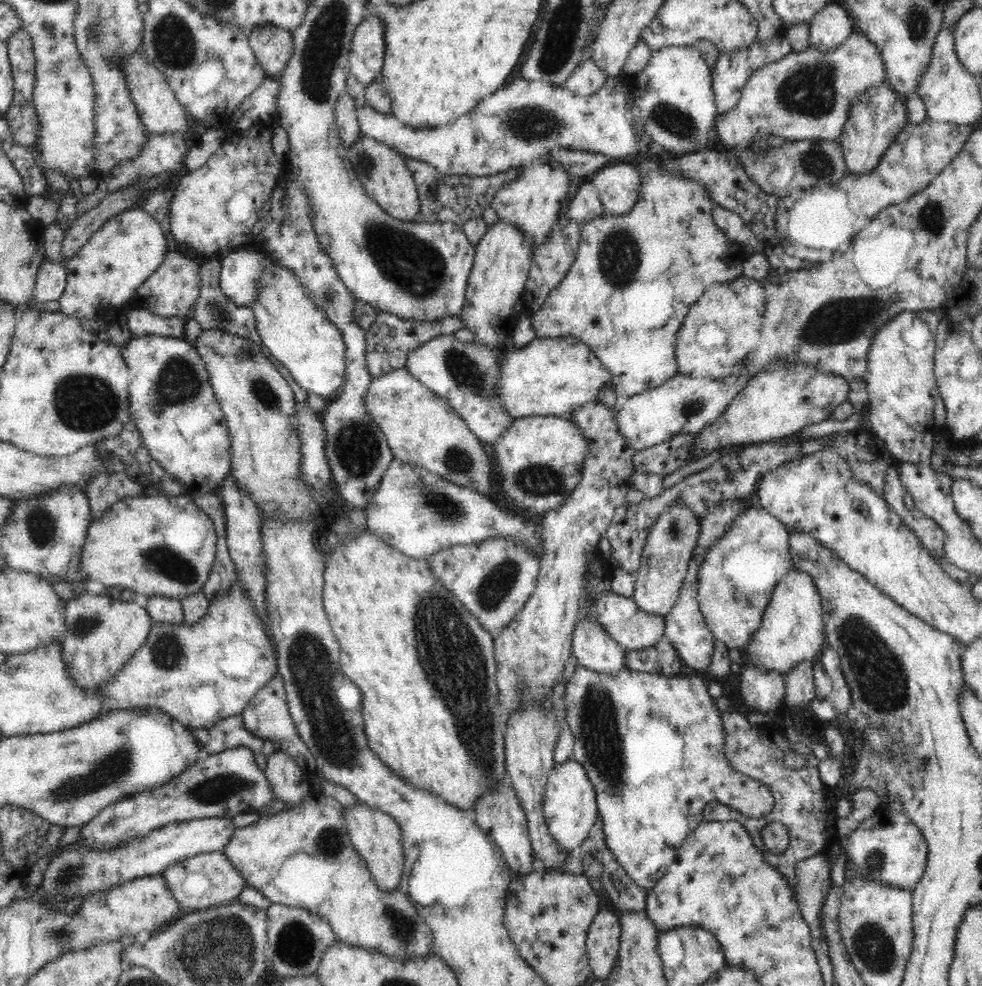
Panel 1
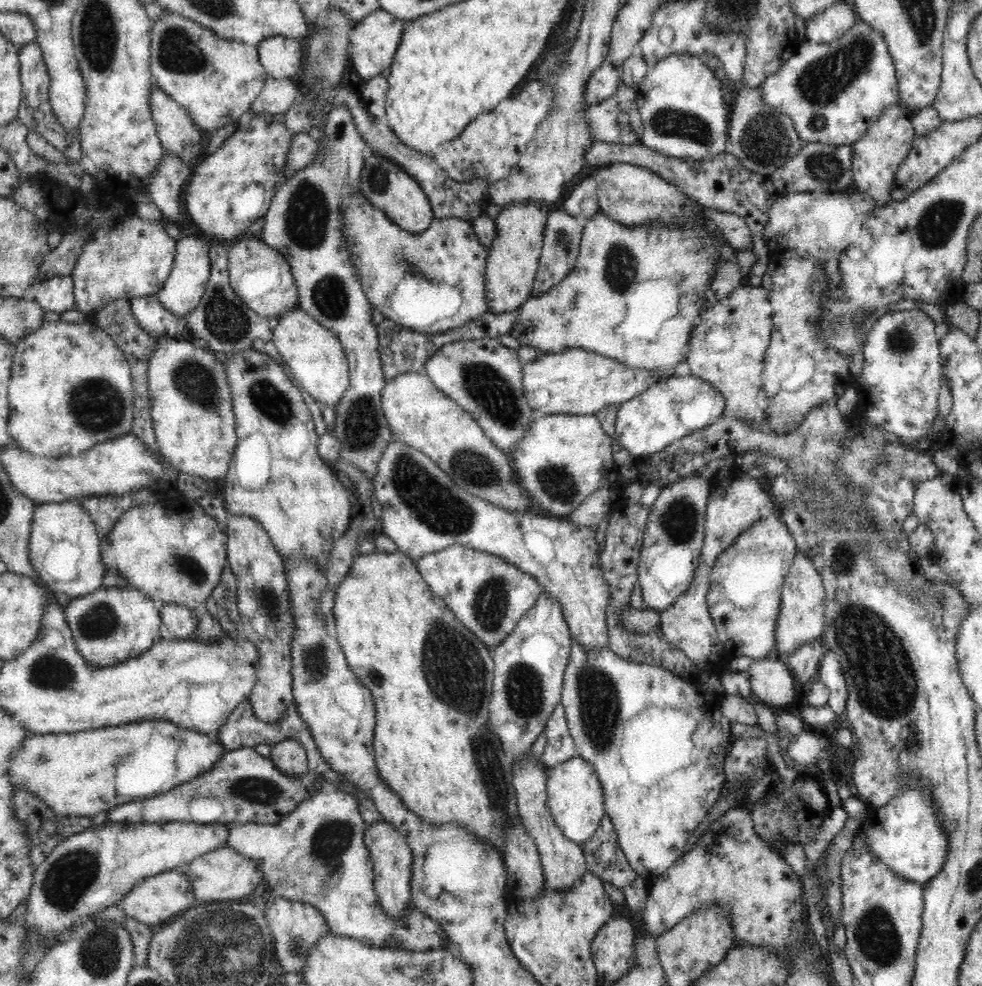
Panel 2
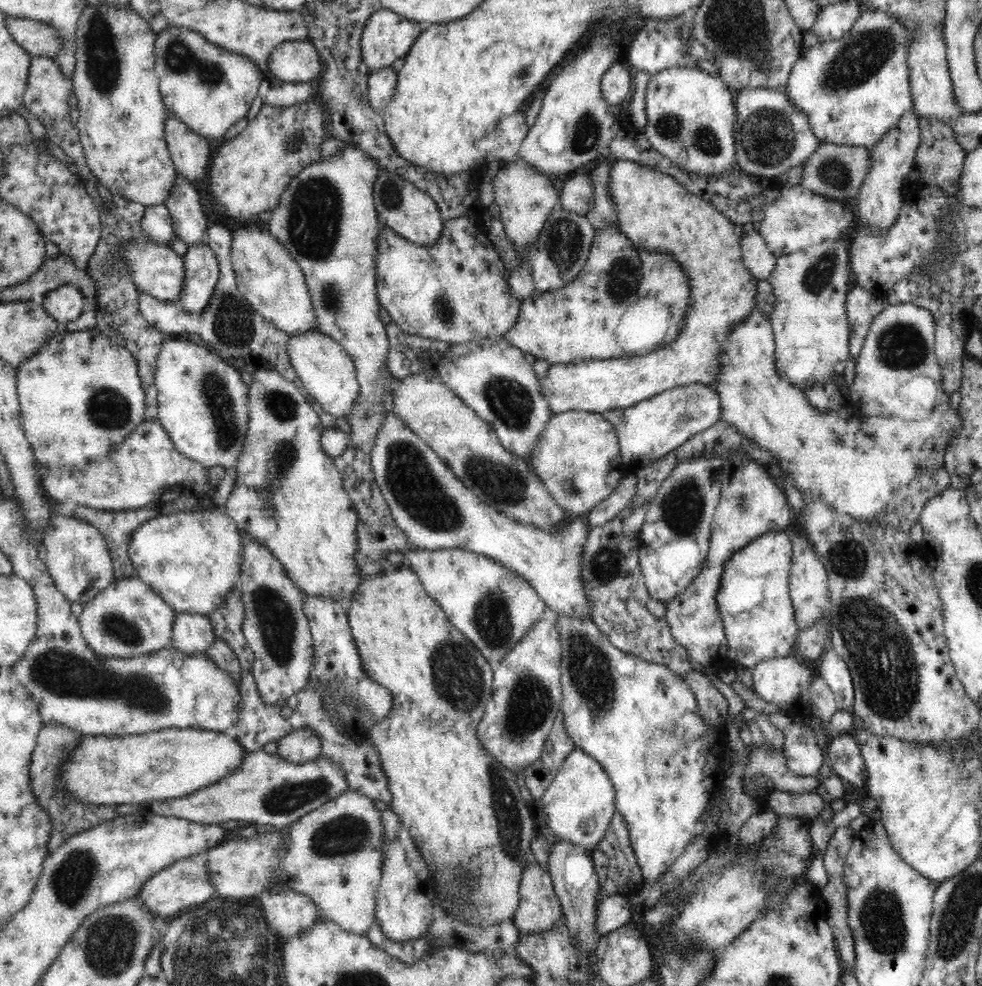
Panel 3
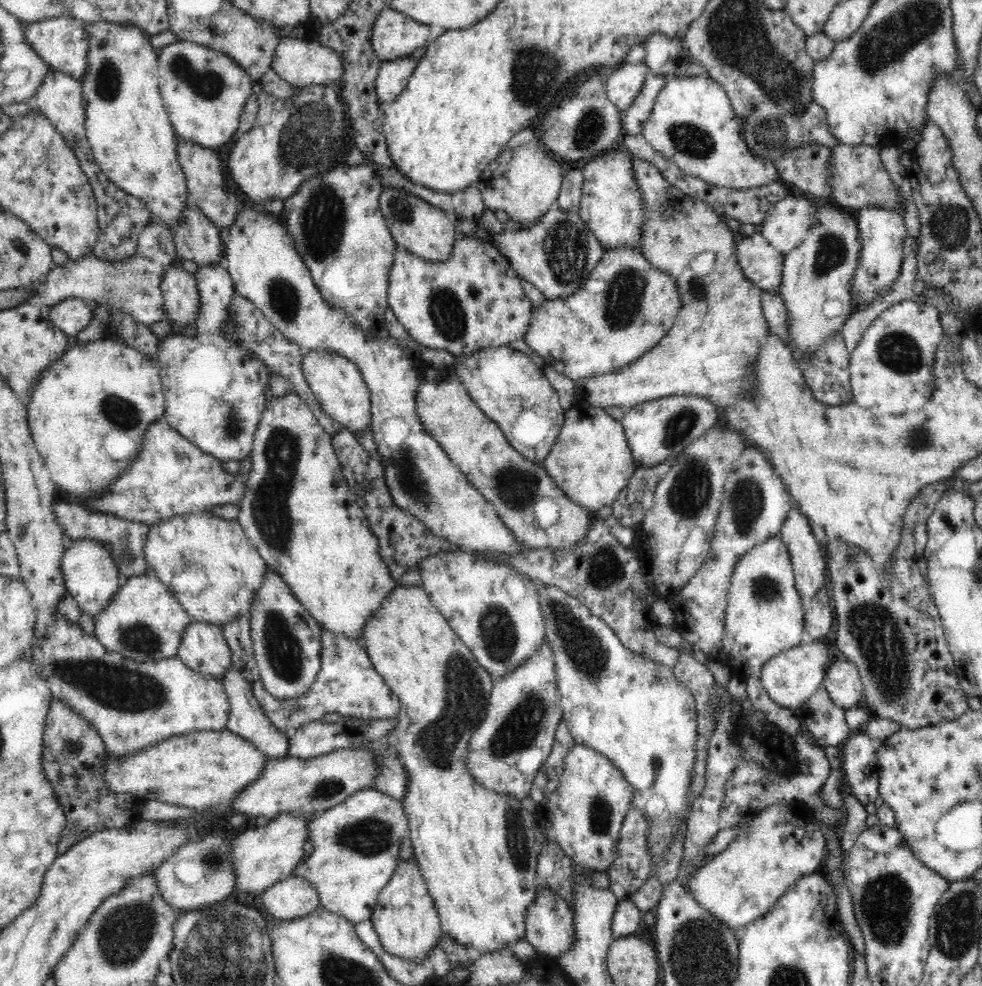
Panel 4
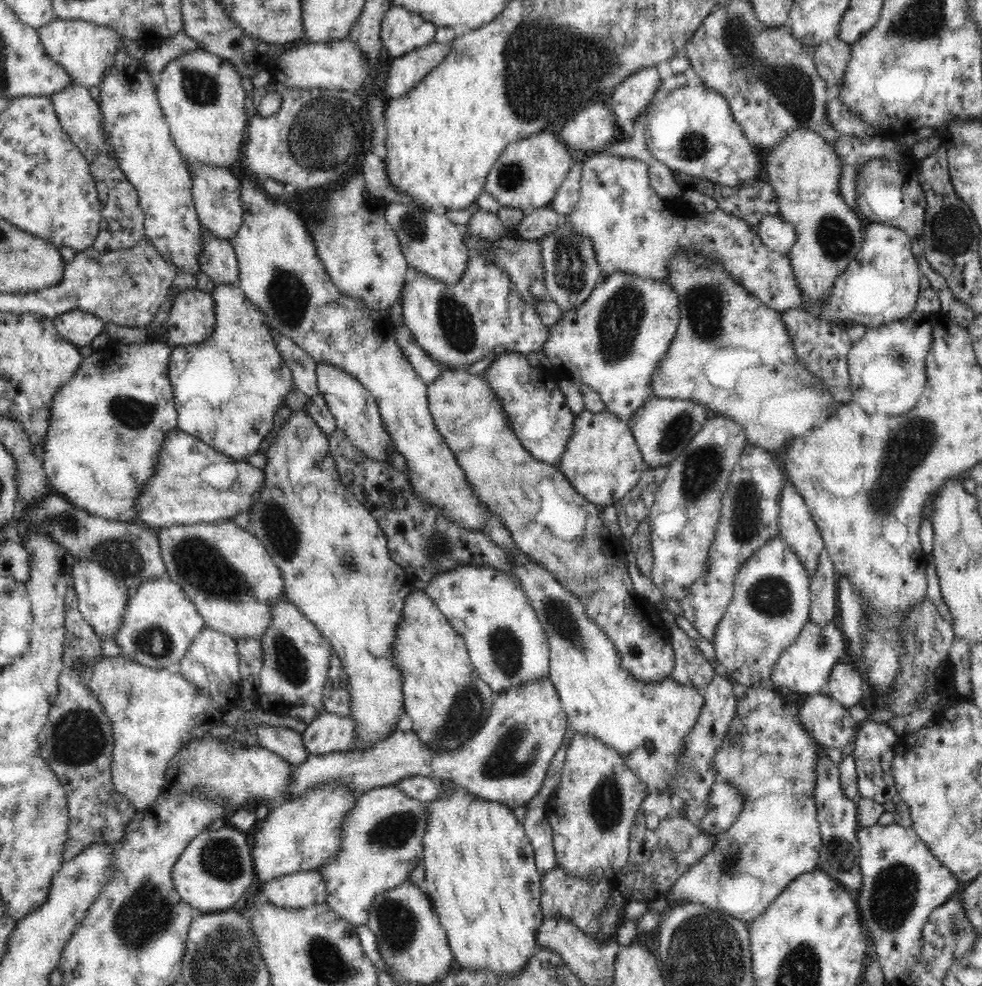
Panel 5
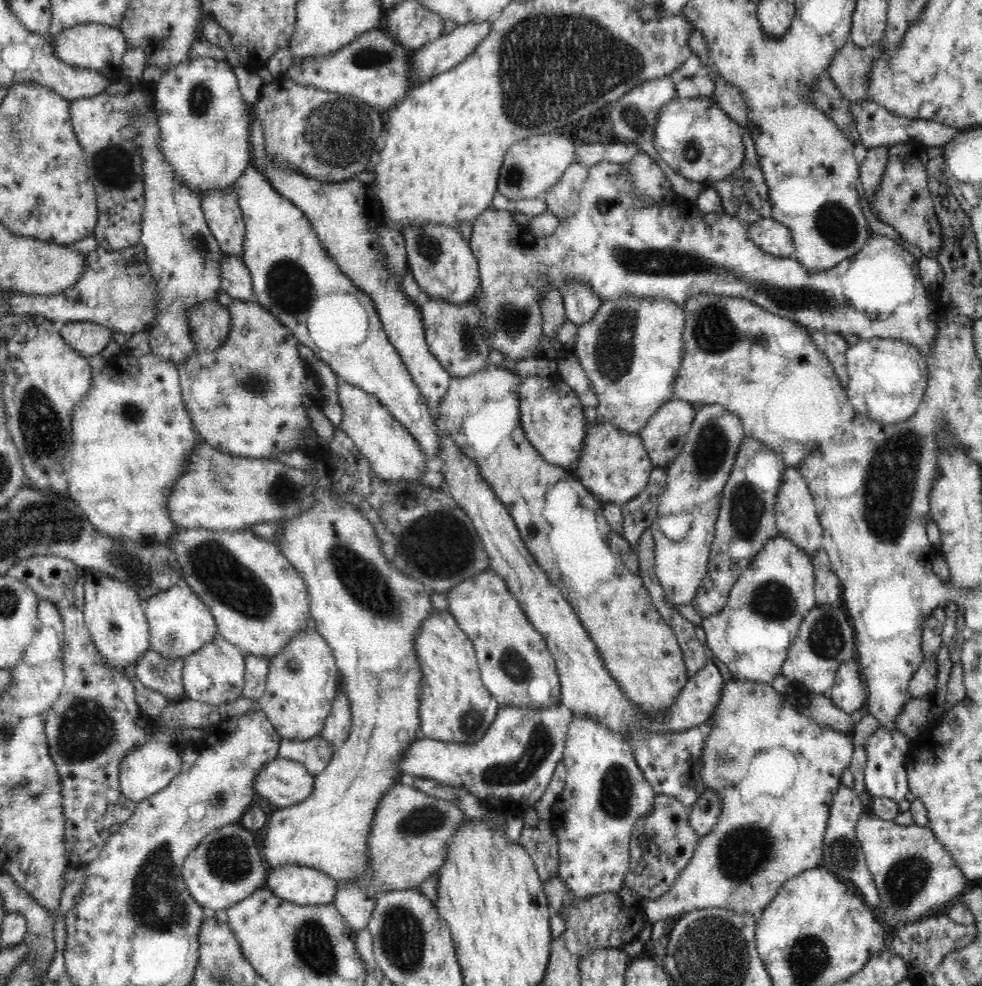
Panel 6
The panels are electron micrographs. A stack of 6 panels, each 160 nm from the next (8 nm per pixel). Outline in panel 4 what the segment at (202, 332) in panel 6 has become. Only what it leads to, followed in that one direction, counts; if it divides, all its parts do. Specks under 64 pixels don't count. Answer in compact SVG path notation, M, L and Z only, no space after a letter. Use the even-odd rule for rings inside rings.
M174 262L169 266L169 269L163 272L159 287L164 299L167 320L178 325L177 327L173 326L175 332L184 330L186 326L195 327L196 312L199 311L199 290L195 276L182 269L180 264Z

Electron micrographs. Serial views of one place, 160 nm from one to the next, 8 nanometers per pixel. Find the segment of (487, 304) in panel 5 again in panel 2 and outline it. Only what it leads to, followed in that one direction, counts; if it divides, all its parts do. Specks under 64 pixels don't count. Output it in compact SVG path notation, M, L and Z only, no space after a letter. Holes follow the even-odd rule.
M362 193L349 196L341 204L341 212L345 215L342 219L342 233L347 246L350 246L353 267L358 271L367 299L374 309L383 313L384 318L403 325L406 329L431 335L445 333L469 323L482 313L490 313L484 284L489 249L478 240L471 222L461 218L434 218L426 232L411 234L393 224L384 211L376 208ZM406 276L414 276L424 282L442 282L442 286L420 286L420 290L406 290L405 286L404 296L394 296L400 280Z

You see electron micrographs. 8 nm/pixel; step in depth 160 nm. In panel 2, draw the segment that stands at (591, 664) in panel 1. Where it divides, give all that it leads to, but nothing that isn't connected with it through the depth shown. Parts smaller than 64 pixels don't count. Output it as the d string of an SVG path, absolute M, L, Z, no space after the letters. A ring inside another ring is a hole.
M390 440L373 478L375 499L382 507L383 533L396 543L400 553L412 560L452 545L489 552L516 565L556 598L562 606L569 632L584 651L609 648L607 609L611 589L598 565L595 534L598 526L578 528L563 517L511 511L482 500L459 487L423 452Z

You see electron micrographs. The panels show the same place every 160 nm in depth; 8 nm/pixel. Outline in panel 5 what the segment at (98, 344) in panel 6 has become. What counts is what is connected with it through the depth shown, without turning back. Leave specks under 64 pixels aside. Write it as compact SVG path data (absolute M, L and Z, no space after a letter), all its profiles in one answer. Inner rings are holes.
M80 308L64 312L53 321L59 335L78 348L90 345L92 340L105 330L102 319Z

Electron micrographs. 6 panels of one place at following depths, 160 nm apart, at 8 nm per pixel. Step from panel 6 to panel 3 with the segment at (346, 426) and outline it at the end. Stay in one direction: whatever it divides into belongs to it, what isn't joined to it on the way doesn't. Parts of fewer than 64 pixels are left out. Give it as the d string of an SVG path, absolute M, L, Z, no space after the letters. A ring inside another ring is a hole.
M320 330L289 335L287 353L294 365L301 388L313 402L321 404L323 410L333 417L344 417L352 410L359 394L356 364L344 347Z

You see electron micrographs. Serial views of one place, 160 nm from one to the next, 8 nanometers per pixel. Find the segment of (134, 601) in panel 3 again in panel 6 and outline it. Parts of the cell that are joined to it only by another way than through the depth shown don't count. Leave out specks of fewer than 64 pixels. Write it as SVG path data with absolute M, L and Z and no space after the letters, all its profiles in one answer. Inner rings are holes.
M184 582L150 596L144 602L144 613L149 624L150 651L159 652L163 658L185 658L212 642L218 634L217 624L210 609Z

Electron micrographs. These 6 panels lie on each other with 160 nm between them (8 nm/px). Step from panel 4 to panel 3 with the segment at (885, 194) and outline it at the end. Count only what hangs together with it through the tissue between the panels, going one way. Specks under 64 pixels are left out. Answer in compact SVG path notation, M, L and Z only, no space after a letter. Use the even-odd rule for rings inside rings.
M822 143L815 151L804 162L804 172L799 184L828 199L840 201L857 197L864 177L872 166L868 147Z

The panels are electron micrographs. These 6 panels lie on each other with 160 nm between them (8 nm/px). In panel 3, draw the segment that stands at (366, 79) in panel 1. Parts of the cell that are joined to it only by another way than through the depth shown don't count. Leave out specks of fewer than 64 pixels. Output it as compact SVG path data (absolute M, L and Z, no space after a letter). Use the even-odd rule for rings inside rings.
M388 9L372 13L360 39L361 55L370 72L391 66L396 58L405 57L424 26Z

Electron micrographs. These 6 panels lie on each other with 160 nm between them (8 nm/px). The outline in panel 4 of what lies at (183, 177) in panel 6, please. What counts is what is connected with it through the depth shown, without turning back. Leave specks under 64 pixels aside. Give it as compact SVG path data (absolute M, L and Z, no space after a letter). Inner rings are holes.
M184 39L164 45L158 52L158 58L159 89L176 135L212 150L235 139L248 98L253 96L252 83L255 80L248 72L226 53Z

